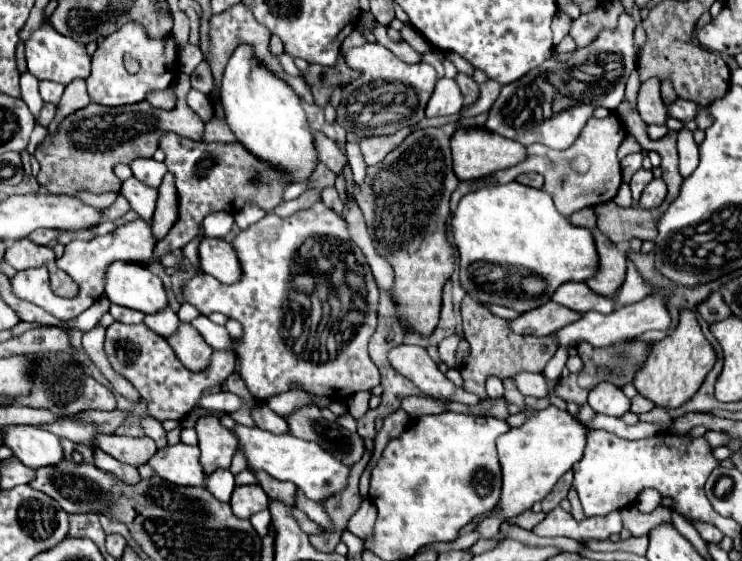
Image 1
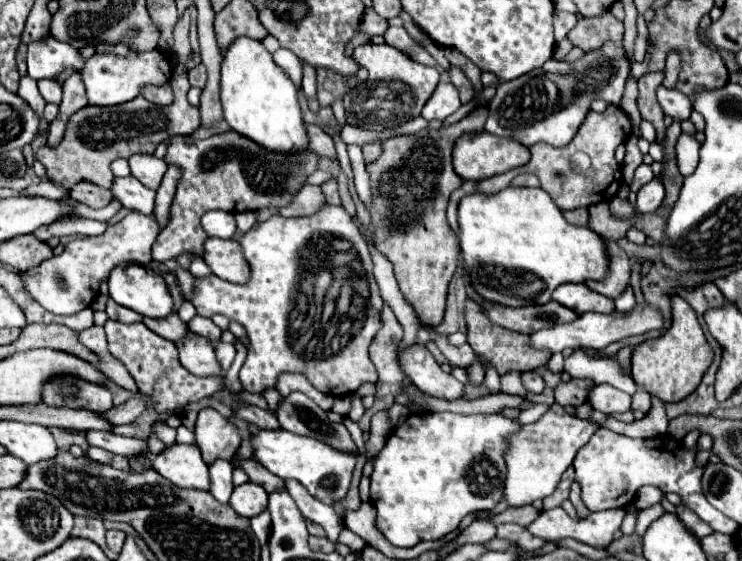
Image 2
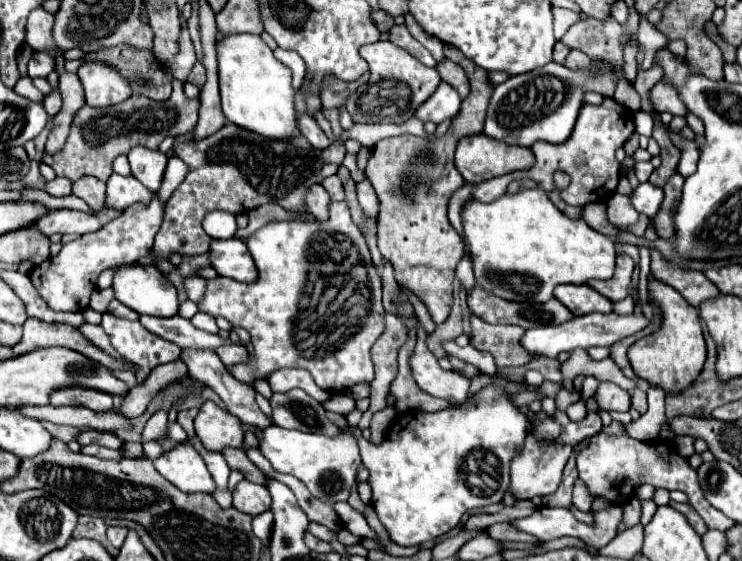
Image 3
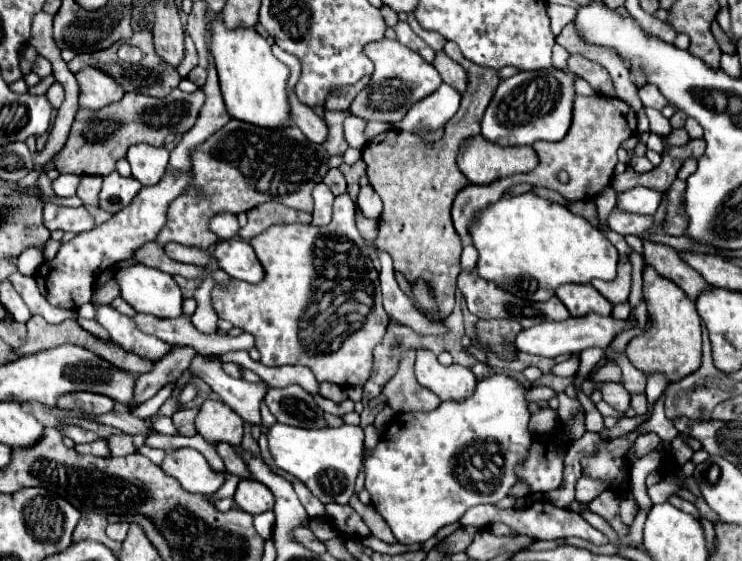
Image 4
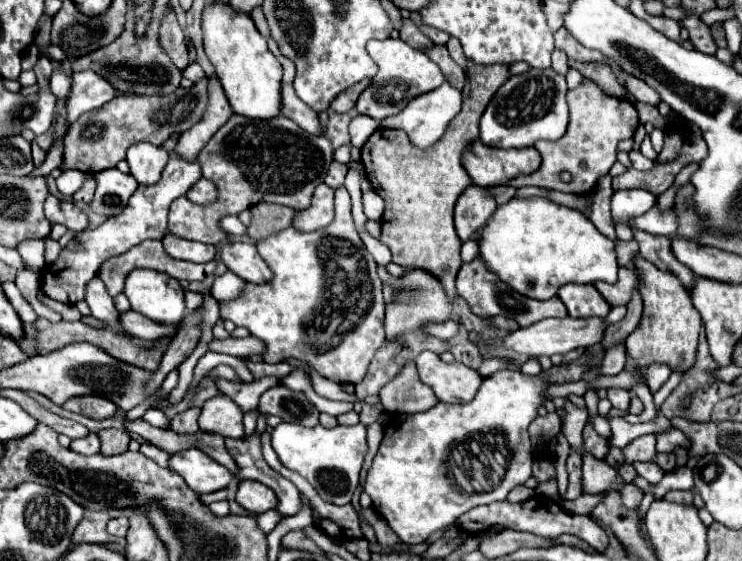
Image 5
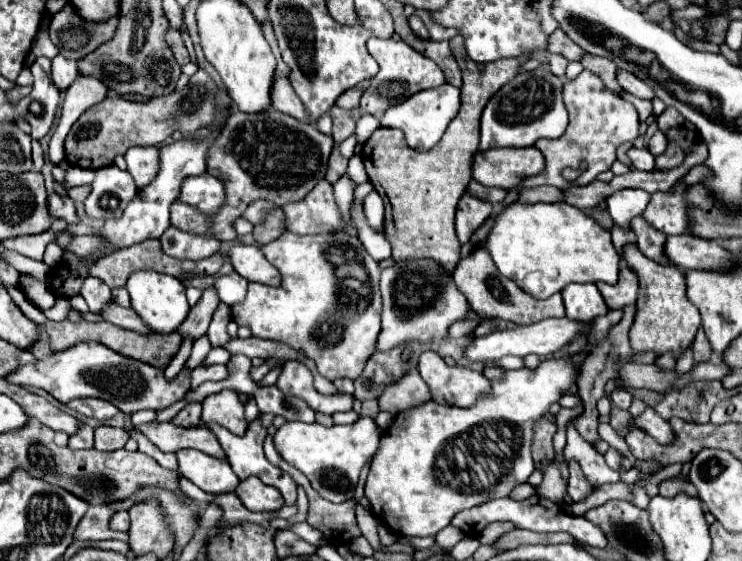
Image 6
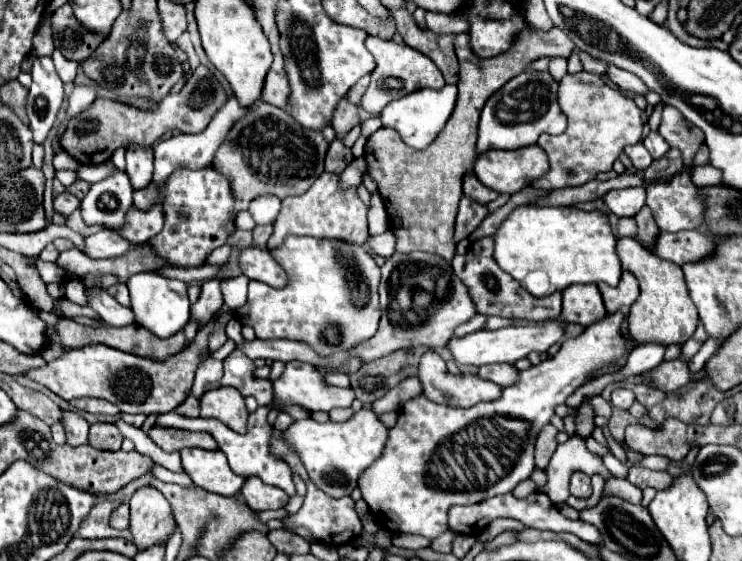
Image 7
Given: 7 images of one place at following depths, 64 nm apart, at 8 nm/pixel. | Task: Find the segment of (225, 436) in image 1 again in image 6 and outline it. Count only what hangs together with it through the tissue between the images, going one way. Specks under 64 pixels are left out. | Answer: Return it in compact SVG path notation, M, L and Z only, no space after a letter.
M222 390L202 400L202 422L218 422L232 434L242 436L246 432L244 402L238 392Z

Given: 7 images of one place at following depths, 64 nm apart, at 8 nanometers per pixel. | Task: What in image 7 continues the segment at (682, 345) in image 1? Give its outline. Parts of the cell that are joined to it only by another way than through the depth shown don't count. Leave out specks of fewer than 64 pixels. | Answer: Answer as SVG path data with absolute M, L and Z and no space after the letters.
M618 238L616 254L622 262L622 268L632 272L640 282L640 296L632 304L628 314L628 330L630 336L638 344L660 342L660 344L684 344L696 330L698 310L688 296L686 280L682 268L672 264L670 260L660 260L656 254L646 250L636 238Z

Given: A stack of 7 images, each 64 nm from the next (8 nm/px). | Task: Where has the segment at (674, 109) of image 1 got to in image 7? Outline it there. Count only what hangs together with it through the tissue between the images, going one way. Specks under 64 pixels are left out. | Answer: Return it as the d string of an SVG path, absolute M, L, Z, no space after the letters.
M608 64L606 74L608 74L608 78L610 78L616 86L620 86L620 88L624 88L624 90L634 90L634 92L638 92L638 94L646 94L646 92L648 92L648 88L644 86L644 82L642 82L640 78L632 76L630 72L626 72L626 70L622 70L622 68L616 68L616 66Z

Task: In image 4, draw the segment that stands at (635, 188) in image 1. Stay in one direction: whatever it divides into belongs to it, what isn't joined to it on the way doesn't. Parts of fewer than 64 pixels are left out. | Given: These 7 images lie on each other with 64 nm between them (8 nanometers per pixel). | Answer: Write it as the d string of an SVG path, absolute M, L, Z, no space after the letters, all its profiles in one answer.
M632 154L632 158L630 158L630 166L632 166L636 172L648 172L648 170L654 168L646 156L636 156L636 154Z

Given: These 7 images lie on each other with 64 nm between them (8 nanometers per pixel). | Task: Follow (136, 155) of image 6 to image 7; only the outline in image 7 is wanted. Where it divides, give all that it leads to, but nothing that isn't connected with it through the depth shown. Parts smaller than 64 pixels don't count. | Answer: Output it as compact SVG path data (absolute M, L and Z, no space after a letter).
M128 148L126 174L134 190L148 186L152 182L152 148Z

